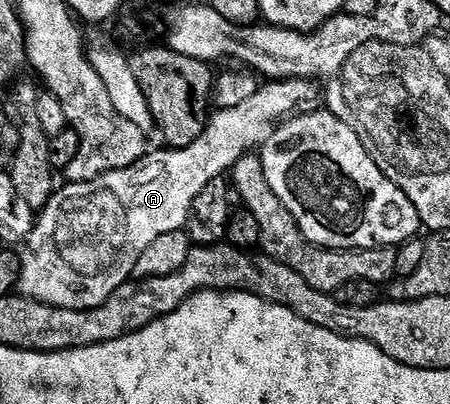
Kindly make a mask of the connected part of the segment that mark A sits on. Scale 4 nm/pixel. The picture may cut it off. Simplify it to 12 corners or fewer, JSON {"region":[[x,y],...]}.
{"region":[[270,79],[188,147],[63,184],[17,292],[100,307],[210,180],[322,86]]}

